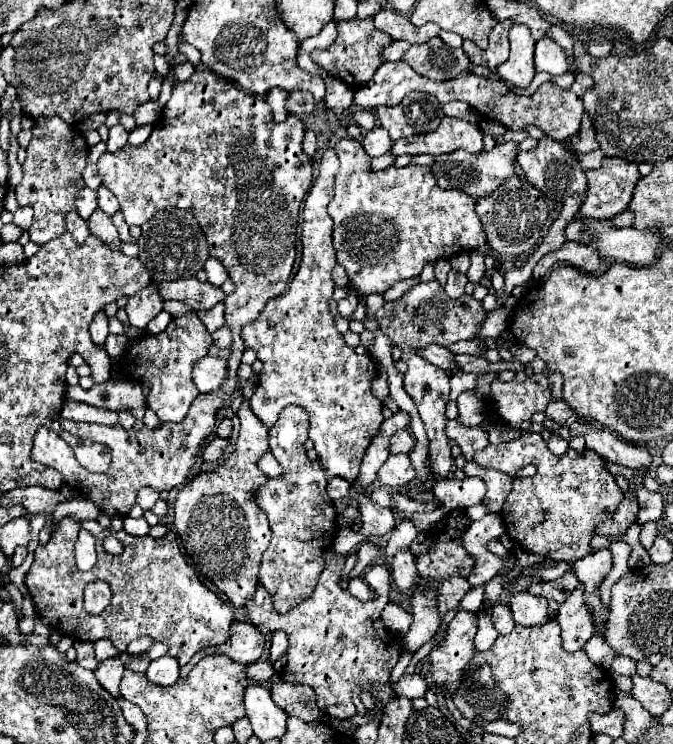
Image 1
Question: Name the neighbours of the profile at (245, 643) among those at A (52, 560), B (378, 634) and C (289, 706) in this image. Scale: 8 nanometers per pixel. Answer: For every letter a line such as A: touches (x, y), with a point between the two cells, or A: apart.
A: touches (211, 645)
B: touches (256, 626)
C: apart

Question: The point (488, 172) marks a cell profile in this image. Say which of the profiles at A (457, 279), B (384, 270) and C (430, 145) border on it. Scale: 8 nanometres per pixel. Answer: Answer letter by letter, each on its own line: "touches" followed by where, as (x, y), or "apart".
A: apart
B: touches (449, 188)
C: touches (458, 149)

